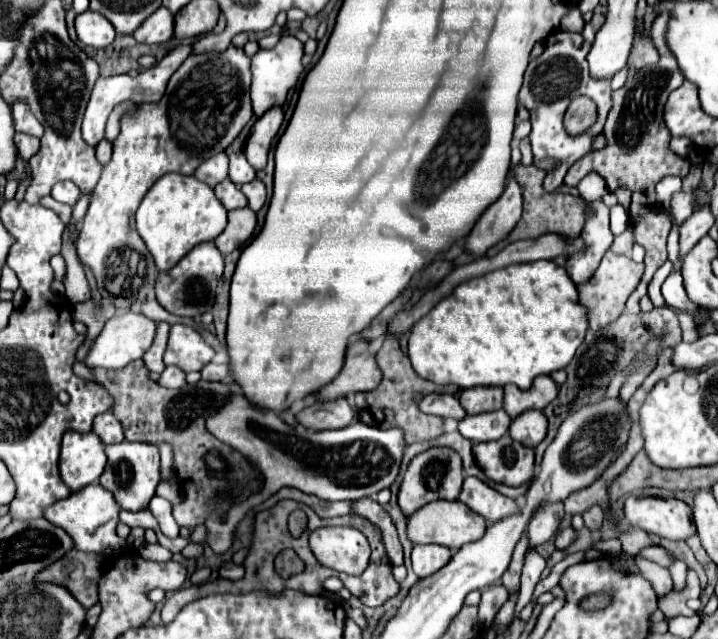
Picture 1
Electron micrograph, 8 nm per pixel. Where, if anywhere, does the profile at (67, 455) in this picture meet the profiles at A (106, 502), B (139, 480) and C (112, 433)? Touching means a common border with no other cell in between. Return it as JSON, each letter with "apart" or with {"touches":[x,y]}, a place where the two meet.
{"A":{"touches":[85,485]},"B":{"touches":[105,464]},"C":{"touches":[98,436]}}

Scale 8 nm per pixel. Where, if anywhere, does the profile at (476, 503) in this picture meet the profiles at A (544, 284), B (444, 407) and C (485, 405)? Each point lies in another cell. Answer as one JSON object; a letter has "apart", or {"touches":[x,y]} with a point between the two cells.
{"A":"apart","B":"apart","C":"apart"}

